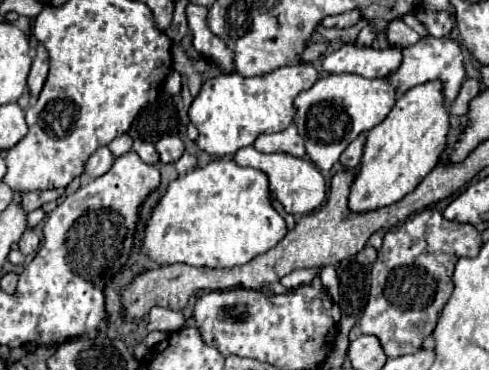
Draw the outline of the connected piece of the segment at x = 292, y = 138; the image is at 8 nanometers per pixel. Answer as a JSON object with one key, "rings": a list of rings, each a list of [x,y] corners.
{"rings":[[[291,124],[289,128],[285,128],[281,132],[275,132],[275,134],[261,134],[255,140],[253,146],[263,154],[283,152],[283,154],[291,154],[291,156],[297,156],[297,158],[305,156],[303,140],[301,140],[295,124]]]}

